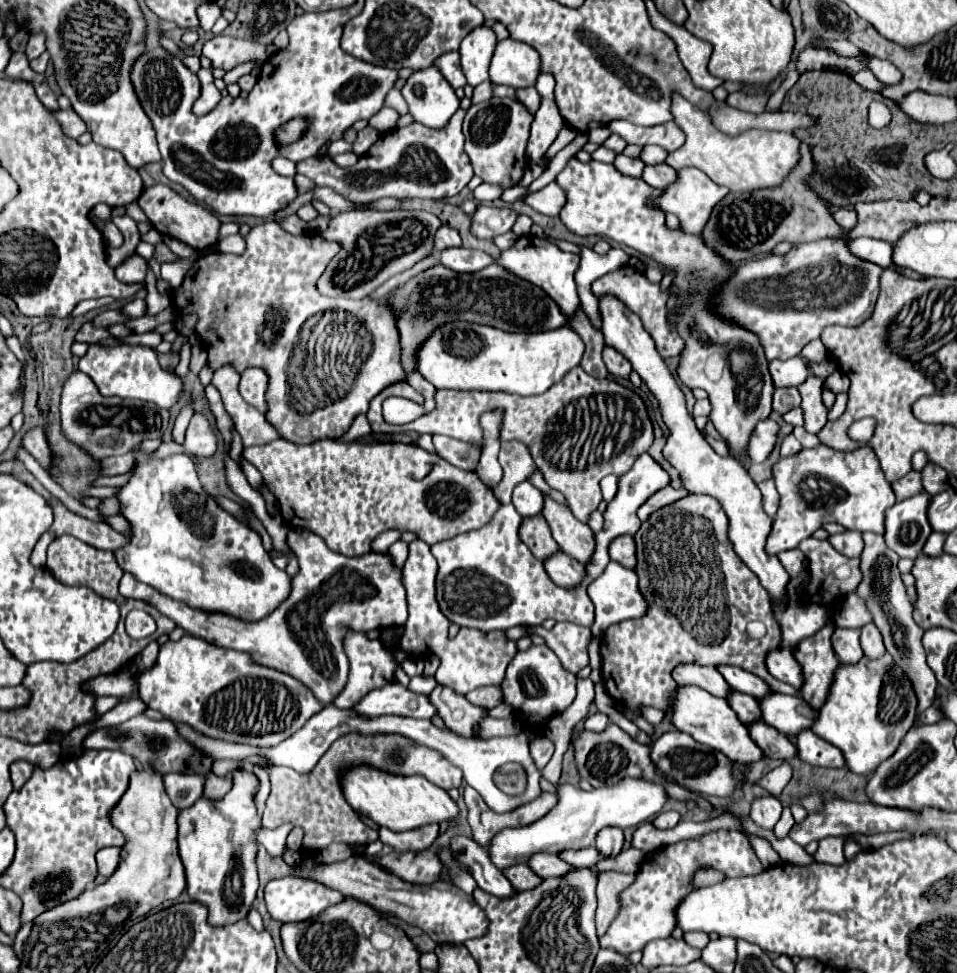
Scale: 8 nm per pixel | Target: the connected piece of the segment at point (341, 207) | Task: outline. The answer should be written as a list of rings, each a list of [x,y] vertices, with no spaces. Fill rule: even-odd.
[[[316,187],[314,193],[312,193],[312,199],[316,201],[322,201],[324,205],[328,205],[332,209],[332,213],[340,213],[340,211],[354,210],[354,203],[348,201],[346,197],[342,197],[340,193],[332,191],[332,189],[322,189],[322,187]]]

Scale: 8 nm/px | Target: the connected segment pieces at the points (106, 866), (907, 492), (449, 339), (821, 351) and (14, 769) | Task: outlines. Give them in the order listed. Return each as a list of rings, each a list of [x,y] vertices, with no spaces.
[[[104,847],[96,853],[96,861],[98,861],[98,873],[102,877],[110,877],[120,861],[120,847]]]
[[[910,471],[896,483],[892,483],[892,491],[896,493],[896,499],[902,501],[904,497],[912,497],[922,489],[922,475],[918,471]]]
[[[454,321],[428,335],[420,351],[416,351],[416,369],[436,389],[538,395],[576,367],[582,353],[584,341],[570,327],[542,333],[508,333],[496,327]]]
[[[816,339],[816,341],[810,341],[804,349],[802,349],[802,353],[800,353],[804,359],[810,359],[810,361],[816,361],[816,363],[820,363],[820,361],[824,361],[824,359],[828,359],[828,353],[826,353],[826,349],[824,349],[824,345],[820,343],[820,339]]]
[[[14,761],[10,765],[10,779],[14,783],[14,789],[20,789],[28,781],[32,771],[34,771],[32,763],[28,763],[28,761]]]

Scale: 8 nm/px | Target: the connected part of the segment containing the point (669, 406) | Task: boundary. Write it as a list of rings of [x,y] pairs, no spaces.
[[[606,295],[600,299],[600,313],[602,313],[602,333],[604,333],[606,345],[620,351],[632,363],[632,369],[640,375],[640,379],[648,385],[648,389],[652,391],[652,395],[658,401],[662,421],[668,427],[668,441],[662,449],[664,459],[680,473],[680,481],[686,491],[704,493],[704,495],[716,497],[720,501],[720,505],[730,521],[728,537],[734,545],[734,551],[750,567],[750,571],[756,573],[756,577],[760,579],[762,587],[766,587],[770,597],[780,599],[786,591],[790,577],[784,571],[778,557],[772,557],[764,551],[764,543],[770,533],[772,519],[762,509],[760,489],[756,487],[756,483],[752,481],[748,471],[738,461],[734,461],[730,457],[720,457],[708,445],[708,441],[702,437],[702,433],[698,431],[698,427],[694,423],[694,417],[690,417],[690,413],[686,409],[686,397],[684,397],[676,377],[670,373],[670,369],[662,361],[660,353],[656,351],[654,339],[646,333],[640,319],[612,295]]]

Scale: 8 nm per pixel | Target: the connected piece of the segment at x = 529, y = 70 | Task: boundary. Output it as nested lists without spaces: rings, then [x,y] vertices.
[[[502,39],[496,45],[492,63],[490,63],[490,79],[496,85],[508,87],[532,87],[536,77],[540,75],[540,57],[538,53],[514,39]]]

